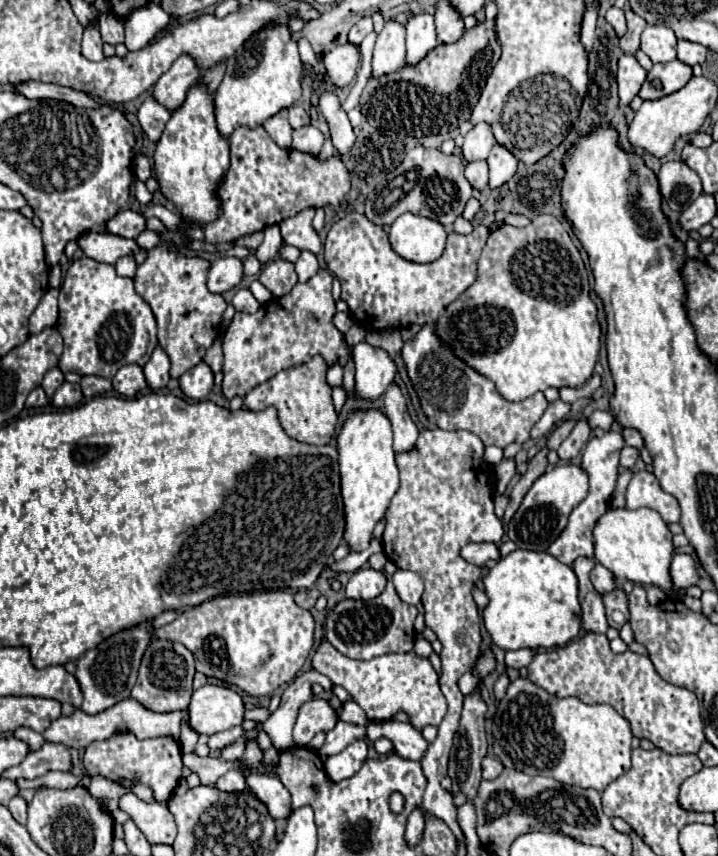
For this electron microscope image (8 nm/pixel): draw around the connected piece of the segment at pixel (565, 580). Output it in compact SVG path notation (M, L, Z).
M515 550L489 570L483 584L489 596L483 622L499 648L559 648L579 636L581 602L577 576L571 566L561 564L547 552Z

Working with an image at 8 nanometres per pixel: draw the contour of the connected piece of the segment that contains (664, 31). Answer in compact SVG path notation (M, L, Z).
M647 26L641 36L641 50L653 62L671 62L677 58L677 36L669 26Z

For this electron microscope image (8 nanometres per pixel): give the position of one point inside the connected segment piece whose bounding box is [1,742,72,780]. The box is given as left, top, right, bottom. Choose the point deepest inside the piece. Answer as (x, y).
(49, 757)

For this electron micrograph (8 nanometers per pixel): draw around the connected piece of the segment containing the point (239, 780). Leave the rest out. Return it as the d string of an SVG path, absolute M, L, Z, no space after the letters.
M229 770L225 776L221 776L215 784L221 792L247 792L245 776L237 770Z

